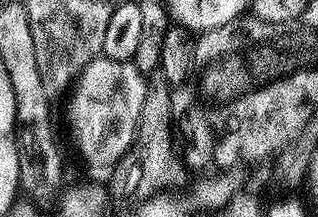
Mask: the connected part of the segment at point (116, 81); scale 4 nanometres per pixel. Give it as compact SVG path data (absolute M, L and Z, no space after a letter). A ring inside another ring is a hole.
M104 57L91 60L77 76L71 87L73 97L69 103L73 143L91 166L113 169L131 149L143 108L146 84L146 76L132 61L120 63Z

